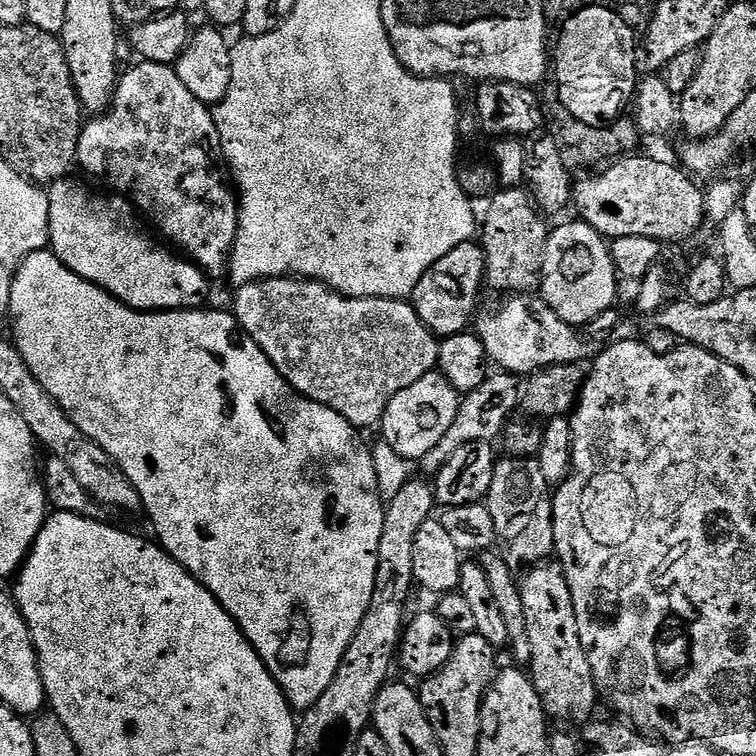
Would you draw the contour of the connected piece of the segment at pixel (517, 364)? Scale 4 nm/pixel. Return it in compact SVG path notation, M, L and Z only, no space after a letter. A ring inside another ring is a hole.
M516 294L505 300L508 301L501 308L486 313L480 321L477 319L474 324L474 332L484 348L485 357L491 363L493 360L497 369L511 372L520 378L527 378L533 372L543 372L545 368L555 364L578 364L589 359L588 344L579 336L581 333L558 318L554 310L548 308L542 299L532 294Z

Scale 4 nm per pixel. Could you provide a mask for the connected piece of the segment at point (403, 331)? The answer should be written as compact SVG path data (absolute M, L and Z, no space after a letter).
M275 276L272 280L255 280L249 284L239 285L235 291L236 297L232 300L230 311L235 316L241 333L247 339L253 340L256 347L260 349L260 353L271 362L279 376L292 387L293 392L299 392L305 400L313 400L319 404L325 404L327 408L334 410L346 423L357 430L368 428L371 424L379 425L384 419L384 411L390 402L390 398L394 398L394 394L406 390L406 386L414 386L414 382L418 382L418 378L433 372L439 363L440 340L435 333L431 332L419 320L419 316L407 299L378 300L375 296L367 296L366 298L342 296L317 280L289 278L287 276Z

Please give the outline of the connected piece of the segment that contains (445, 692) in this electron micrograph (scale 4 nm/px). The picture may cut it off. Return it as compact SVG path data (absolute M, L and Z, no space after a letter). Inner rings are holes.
M478 634L472 636L464 636L455 641L450 658L446 662L446 666L442 666L433 674L423 681L424 685L419 685L418 695L426 718L431 722L436 737L440 740L440 747L446 744L456 744L456 740L452 740L452 736L460 736L460 740L468 740L468 736L464 736L464 732L468 732L468 728L448 728L448 732L444 732L444 728L440 728L440 720L444 720L444 716L440 716L440 712L460 712L460 716L464 716L464 720L472 720L472 728L480 728L480 718L482 709L480 709L480 699L486 696L486 689L491 685L494 673L497 671L496 656L497 649L493 648L490 642L486 642L486 638L482 638Z

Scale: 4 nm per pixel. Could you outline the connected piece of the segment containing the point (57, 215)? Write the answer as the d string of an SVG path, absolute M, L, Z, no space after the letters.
M72 179L55 181L47 189L50 202L48 239L51 251L75 276L103 288L135 312L182 312L203 305L200 303L208 296L209 280L203 269L167 247L159 248L150 237L135 232L110 201L87 192Z

